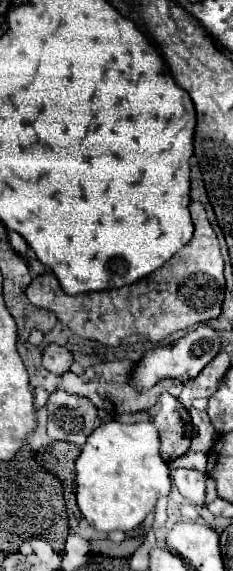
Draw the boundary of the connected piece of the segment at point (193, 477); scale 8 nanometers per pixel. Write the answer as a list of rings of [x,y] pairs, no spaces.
[[[179,468],[172,473],[174,485],[194,505],[204,505],[204,499],[206,499],[206,479],[208,479],[208,475],[196,471],[196,469]]]

